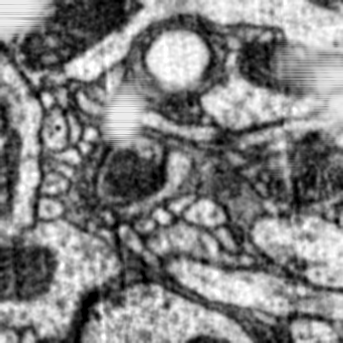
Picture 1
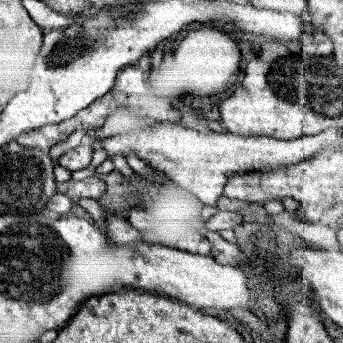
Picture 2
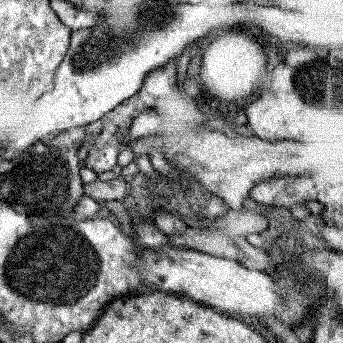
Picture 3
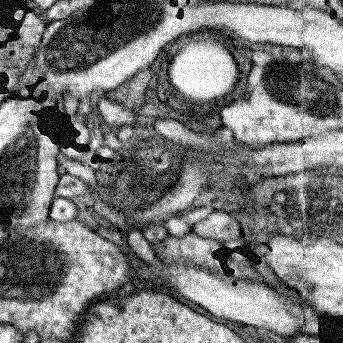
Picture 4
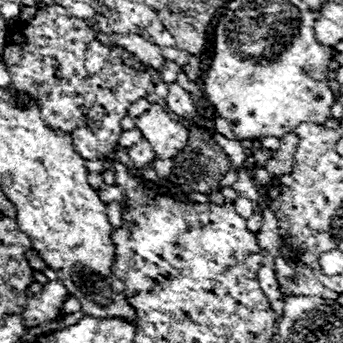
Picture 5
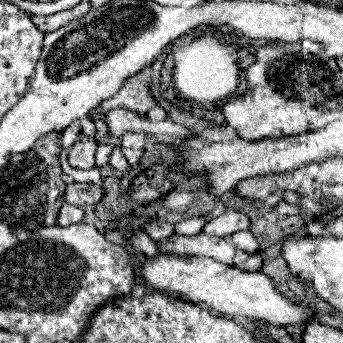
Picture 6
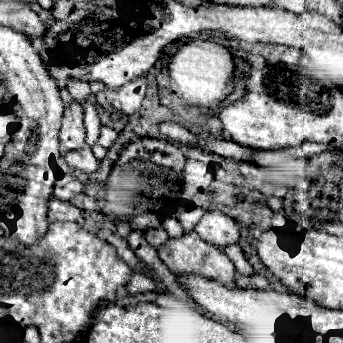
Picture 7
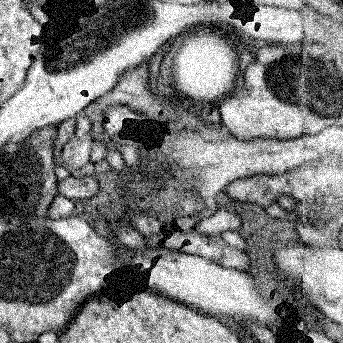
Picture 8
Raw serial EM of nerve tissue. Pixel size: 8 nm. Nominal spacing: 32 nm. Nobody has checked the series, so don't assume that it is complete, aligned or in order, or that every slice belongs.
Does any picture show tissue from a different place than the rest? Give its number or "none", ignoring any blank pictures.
5

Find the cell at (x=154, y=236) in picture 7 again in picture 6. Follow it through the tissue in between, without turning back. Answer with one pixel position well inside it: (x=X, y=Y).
(x=158, y=231)

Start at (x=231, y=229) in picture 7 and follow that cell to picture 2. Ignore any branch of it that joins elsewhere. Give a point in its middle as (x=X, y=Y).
(x=222, y=220)

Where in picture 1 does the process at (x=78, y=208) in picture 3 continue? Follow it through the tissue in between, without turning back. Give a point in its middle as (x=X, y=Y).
(x=47, y=209)

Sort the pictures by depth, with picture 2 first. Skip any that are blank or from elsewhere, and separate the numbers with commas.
2, 3, 8, 6, 4, 1, 7

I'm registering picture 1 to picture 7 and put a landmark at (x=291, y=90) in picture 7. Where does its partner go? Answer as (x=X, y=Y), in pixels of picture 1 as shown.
(x=267, y=71)

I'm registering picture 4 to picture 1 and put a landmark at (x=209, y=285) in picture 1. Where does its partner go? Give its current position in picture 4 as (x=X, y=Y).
(x=216, y=299)

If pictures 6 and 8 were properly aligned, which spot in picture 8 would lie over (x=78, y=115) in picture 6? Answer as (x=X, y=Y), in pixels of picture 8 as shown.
(x=74, y=108)

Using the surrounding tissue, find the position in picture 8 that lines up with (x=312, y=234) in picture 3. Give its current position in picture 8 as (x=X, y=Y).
(x=286, y=230)

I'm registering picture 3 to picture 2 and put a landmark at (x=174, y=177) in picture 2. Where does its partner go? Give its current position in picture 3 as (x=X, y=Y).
(x=200, y=180)

